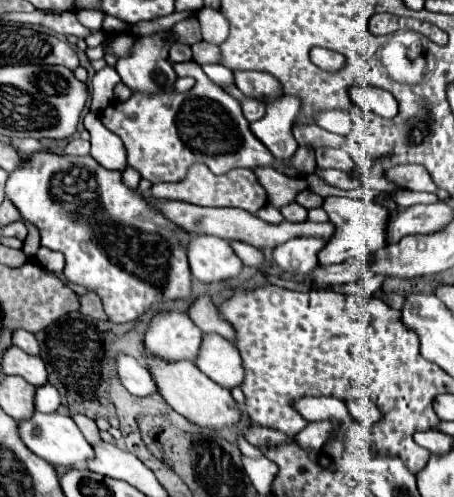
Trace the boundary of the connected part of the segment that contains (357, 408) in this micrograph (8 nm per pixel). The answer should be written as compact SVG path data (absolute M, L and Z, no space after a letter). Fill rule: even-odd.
M369 400L347 402L347 408L349 408L351 416L353 416L353 418L357 418L357 420L365 420L365 418L369 418L369 420L379 420L379 418L381 418L379 410L377 410L377 408L375 408L375 404L373 404L373 402L369 402Z

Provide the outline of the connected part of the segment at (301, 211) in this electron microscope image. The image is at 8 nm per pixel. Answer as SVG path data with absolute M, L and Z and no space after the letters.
M297 202L287 204L287 208L283 208L281 214L283 214L285 220L289 220L289 222L305 222L305 220L307 220L307 210L305 210L301 204L297 204Z

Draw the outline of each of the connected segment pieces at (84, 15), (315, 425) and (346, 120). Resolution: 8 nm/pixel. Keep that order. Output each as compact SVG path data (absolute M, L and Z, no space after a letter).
M81 10L81 12L77 12L77 20L87 28L101 28L103 14L93 12L93 10Z
M311 422L307 424L295 438L295 442L305 450L321 450L327 444L327 422Z
M327 110L317 114L315 118L317 125L330 132L337 132L337 134L345 136L351 130L351 118L347 112Z

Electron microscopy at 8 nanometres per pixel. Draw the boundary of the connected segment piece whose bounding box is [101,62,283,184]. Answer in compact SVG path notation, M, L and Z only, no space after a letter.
M185 62L185 76L193 76L197 84L189 92L173 92L173 94L133 94L127 102L111 102L101 112L101 122L113 134L117 134L127 150L127 164L135 168L149 182L181 182L187 176L187 170L201 162L209 166L213 174L225 174L233 168L279 168L283 162L273 158L273 154L253 136L249 122L245 120L239 102L227 94L223 88L215 86L199 64Z

